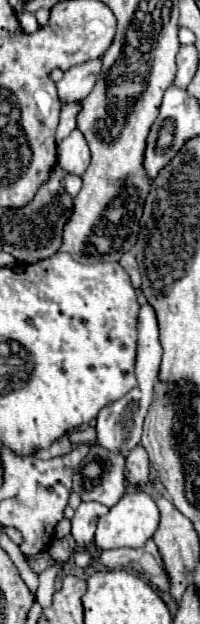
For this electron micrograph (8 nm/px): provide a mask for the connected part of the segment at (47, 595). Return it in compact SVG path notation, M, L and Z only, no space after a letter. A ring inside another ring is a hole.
M53 565L39 575L39 589L35 593L39 605L51 605L51 597L55 593L55 577L59 571L61 571L61 565Z

